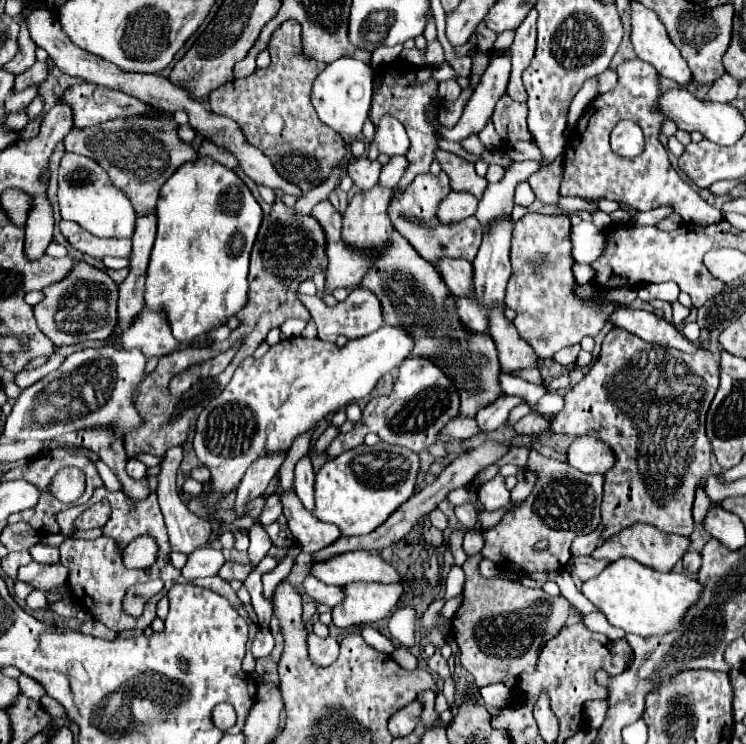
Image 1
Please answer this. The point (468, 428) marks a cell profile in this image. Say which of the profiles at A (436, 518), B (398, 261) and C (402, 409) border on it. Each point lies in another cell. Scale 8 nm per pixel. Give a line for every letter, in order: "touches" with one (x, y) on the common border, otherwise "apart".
A: apart
B: touches (466, 416)
C: touches (446, 422)

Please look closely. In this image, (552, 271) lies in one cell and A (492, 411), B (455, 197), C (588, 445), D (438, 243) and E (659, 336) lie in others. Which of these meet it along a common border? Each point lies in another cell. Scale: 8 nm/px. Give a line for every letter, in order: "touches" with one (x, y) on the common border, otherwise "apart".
A: apart
B: apart
C: apart
D: apart
E: touches (609, 313)

